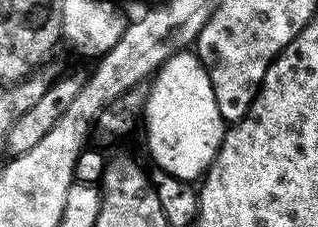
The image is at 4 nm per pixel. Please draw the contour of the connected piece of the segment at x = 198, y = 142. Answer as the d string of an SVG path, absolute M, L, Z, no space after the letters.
M182 50L158 67L146 91L144 130L145 126L146 146L157 169L184 182L201 179L220 148L228 124L220 116L220 108L216 108L212 80L208 80L197 53Z

